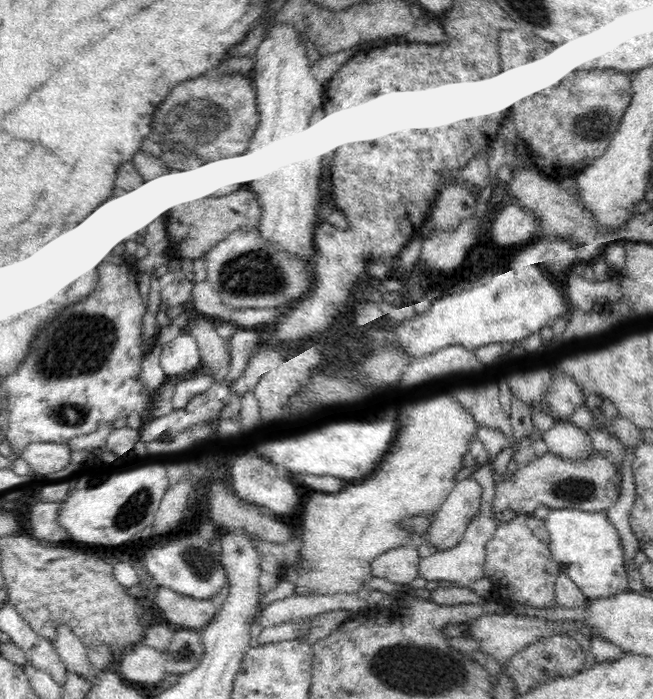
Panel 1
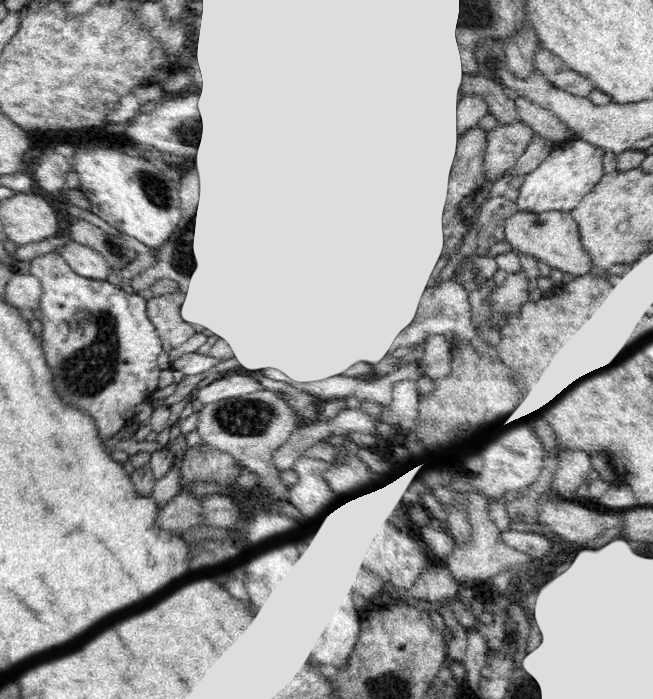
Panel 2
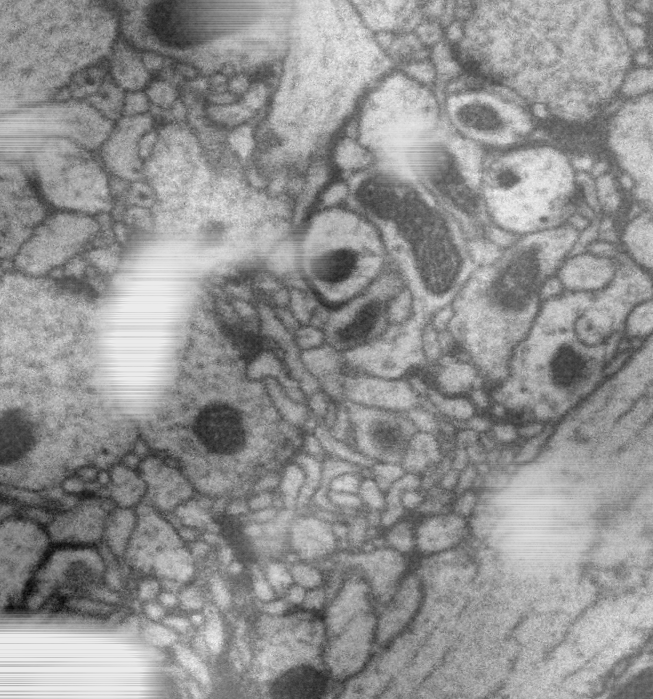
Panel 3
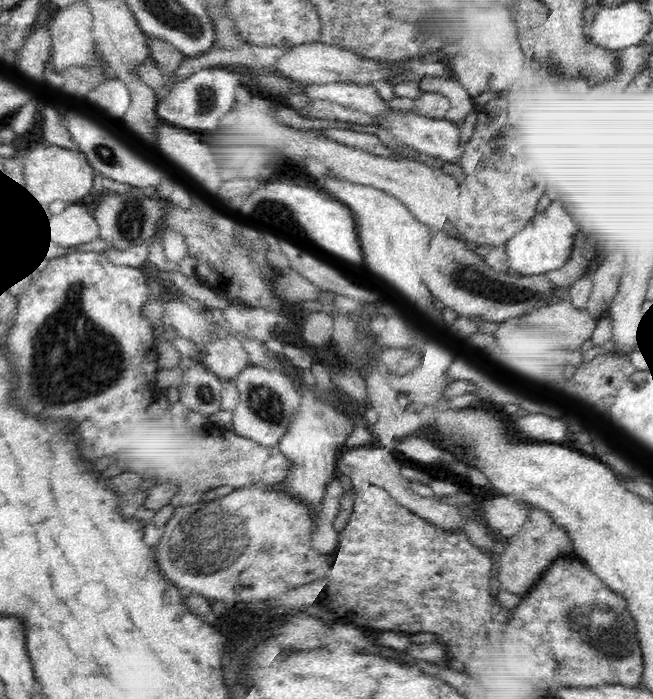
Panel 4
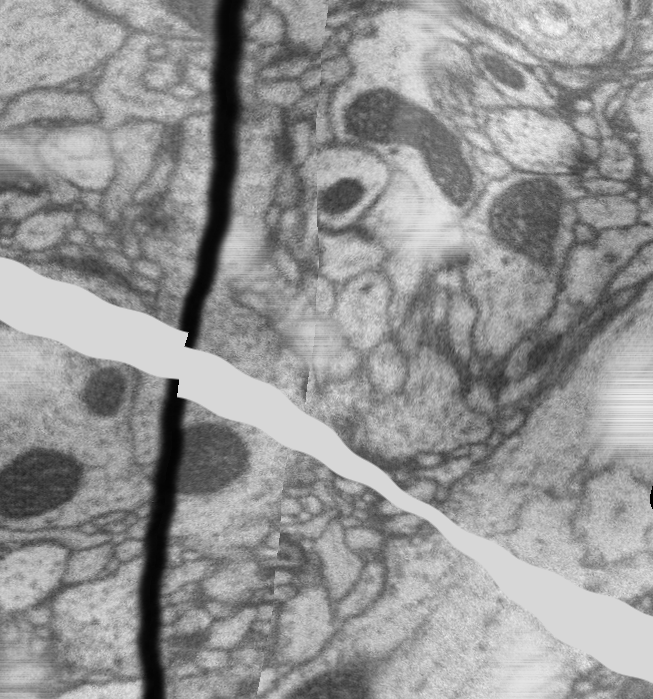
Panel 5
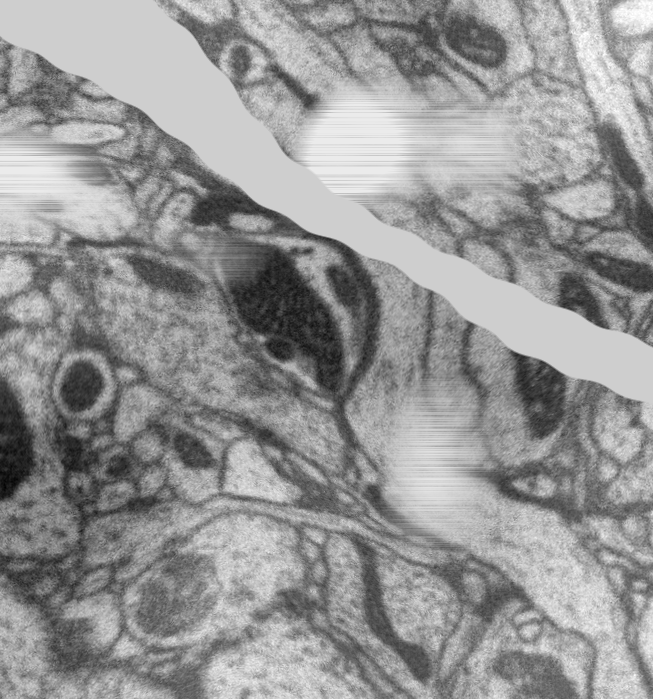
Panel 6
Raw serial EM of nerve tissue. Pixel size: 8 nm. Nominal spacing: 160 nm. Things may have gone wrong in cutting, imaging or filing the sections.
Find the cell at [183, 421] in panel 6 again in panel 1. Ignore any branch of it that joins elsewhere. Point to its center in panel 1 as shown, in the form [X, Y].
[245, 269]

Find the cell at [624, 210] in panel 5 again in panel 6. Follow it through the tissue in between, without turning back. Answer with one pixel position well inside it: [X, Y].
[1, 277]

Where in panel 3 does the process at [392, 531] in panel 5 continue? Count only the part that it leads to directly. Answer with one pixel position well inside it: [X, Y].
[439, 532]

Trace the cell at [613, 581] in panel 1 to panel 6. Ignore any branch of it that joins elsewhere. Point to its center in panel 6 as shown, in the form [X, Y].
[592, 200]

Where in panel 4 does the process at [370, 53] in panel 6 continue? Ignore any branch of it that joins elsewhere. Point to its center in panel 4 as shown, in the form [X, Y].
[438, 139]

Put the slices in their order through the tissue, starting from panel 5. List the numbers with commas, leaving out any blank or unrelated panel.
5, 3, 2, 1, 4, 6

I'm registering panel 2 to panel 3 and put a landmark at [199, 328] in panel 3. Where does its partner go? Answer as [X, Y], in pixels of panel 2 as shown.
[450, 328]

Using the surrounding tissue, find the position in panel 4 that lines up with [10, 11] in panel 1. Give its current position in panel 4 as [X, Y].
[35, 634]

